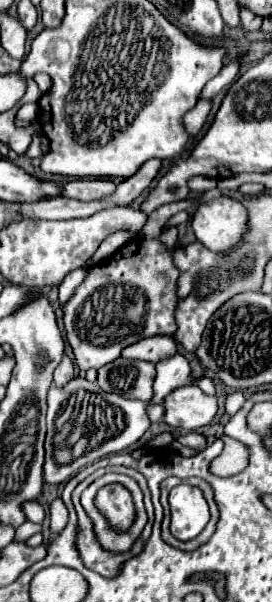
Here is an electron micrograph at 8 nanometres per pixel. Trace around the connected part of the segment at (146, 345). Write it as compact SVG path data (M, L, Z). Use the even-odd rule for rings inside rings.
M155 336L155 338L143 338L123 350L123 358L129 360L147 360L147 362L159 362L161 358L169 358L177 352L177 344L171 336Z

